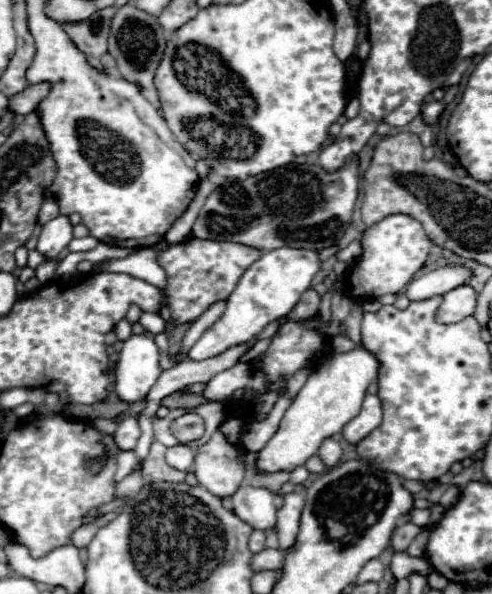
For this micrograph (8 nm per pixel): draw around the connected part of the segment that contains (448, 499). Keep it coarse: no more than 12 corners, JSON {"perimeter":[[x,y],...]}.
{"perimeter":[[448,486],[438,504],[450,508],[458,500],[458,486]]}

